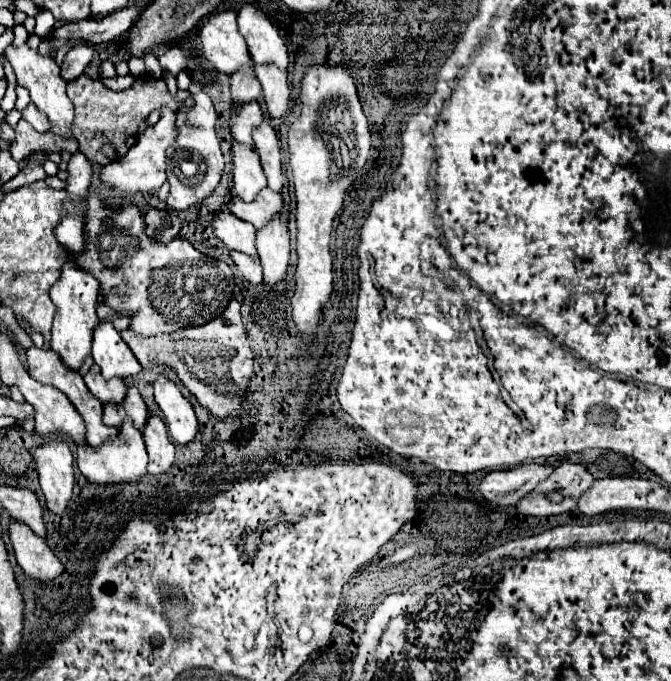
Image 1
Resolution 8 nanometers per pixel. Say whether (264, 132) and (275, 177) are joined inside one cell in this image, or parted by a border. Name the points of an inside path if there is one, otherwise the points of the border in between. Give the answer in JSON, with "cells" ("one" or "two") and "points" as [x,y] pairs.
{"cells":"one","points":[[274,154]]}

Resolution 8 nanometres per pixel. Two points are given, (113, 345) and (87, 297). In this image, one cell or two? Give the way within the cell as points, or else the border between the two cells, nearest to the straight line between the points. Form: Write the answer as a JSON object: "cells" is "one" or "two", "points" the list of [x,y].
{"cells":"two","points":[[92,355],[93,332],[94,327],[97,325],[98,319]]}

